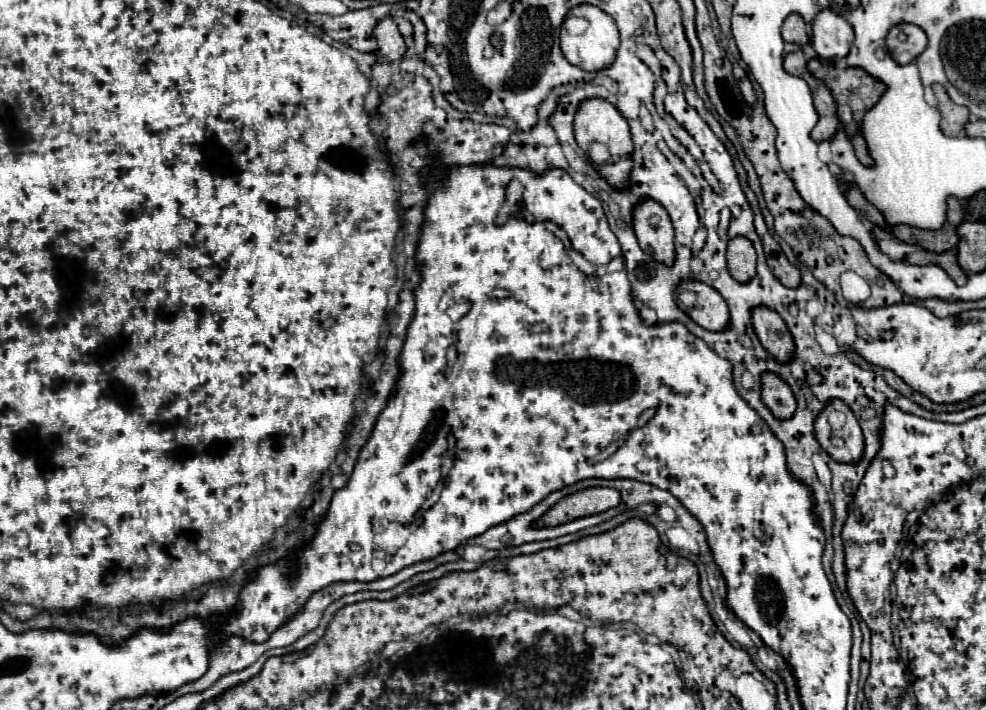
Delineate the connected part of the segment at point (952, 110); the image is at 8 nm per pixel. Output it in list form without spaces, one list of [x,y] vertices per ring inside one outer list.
[[[933,84],[933,92],[935,92],[937,102],[939,102],[937,108],[941,112],[941,130],[943,130],[943,134],[957,136],[969,120],[969,110],[965,106],[953,104],[941,84]]]

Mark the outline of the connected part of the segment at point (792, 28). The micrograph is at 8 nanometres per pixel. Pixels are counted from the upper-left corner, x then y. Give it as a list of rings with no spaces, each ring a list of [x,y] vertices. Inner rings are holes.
[[[797,14],[787,16],[787,20],[783,22],[783,28],[781,28],[781,34],[783,34],[783,40],[789,42],[789,44],[805,46],[809,42],[809,36],[805,32],[805,22]]]

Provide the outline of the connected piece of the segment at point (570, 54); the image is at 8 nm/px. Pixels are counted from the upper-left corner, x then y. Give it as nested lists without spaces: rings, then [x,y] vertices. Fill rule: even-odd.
[[[579,4],[571,10],[571,14],[585,16],[591,24],[581,36],[571,36],[565,28],[561,28],[561,50],[565,58],[589,72],[609,66],[619,46],[619,30],[615,20],[593,4]]]

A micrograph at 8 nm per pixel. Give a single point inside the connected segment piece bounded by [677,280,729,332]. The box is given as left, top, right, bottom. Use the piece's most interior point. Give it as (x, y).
(712, 314)

